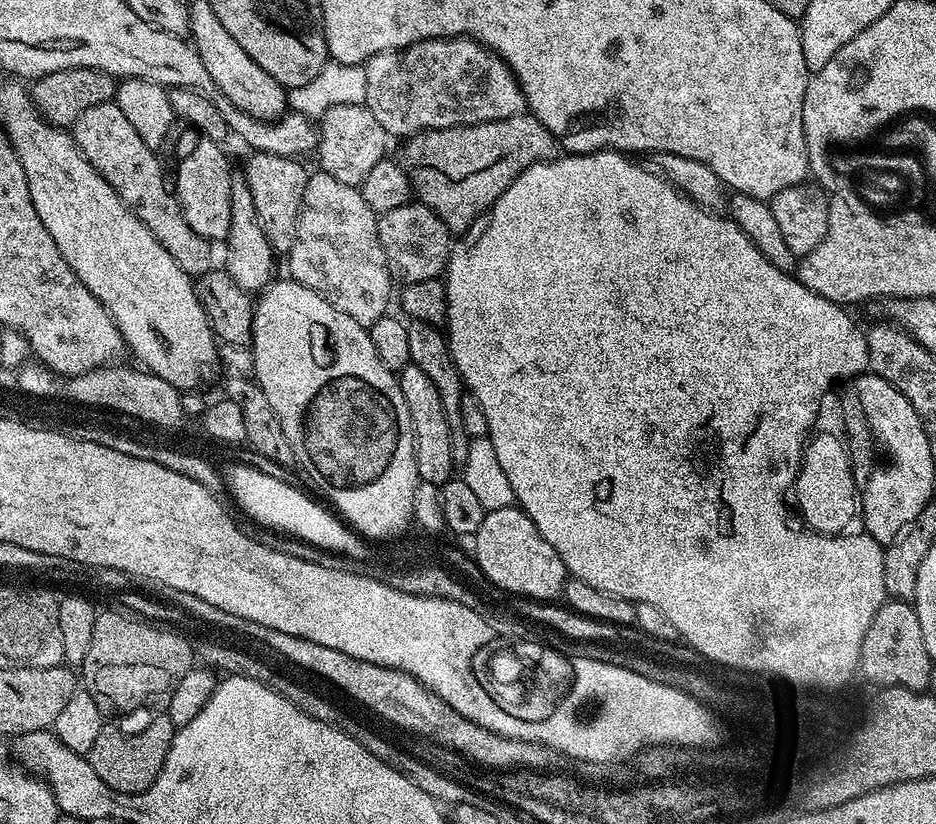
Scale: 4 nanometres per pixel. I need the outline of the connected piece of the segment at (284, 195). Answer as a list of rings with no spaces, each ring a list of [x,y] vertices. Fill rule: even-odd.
[[[253,151],[242,172],[247,182],[250,198],[254,198],[254,210],[258,214],[258,226],[262,226],[262,234],[266,234],[266,242],[270,242],[272,251],[286,254],[290,246],[294,246],[294,233],[298,231],[298,214],[302,206],[302,194],[306,190],[309,173],[299,159],[291,156],[279,156],[269,152]]]

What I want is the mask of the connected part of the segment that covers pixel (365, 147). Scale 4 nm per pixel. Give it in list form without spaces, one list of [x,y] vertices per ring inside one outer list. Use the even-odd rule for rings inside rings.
[[[364,104],[334,106],[318,120],[319,171],[330,174],[343,184],[359,186],[366,174],[370,174],[370,170],[374,170],[374,166],[385,159],[388,140],[389,129],[380,125],[378,118],[374,118],[374,114],[370,114]]]

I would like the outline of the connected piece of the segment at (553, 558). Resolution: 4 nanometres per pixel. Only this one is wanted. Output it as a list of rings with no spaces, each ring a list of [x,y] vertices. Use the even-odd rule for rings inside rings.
[[[513,506],[485,512],[474,543],[474,559],[485,581],[488,579],[490,583],[497,584],[508,592],[517,592],[517,597],[535,601],[548,602],[563,593],[566,569],[562,558],[558,558],[558,550],[554,550],[554,546],[542,538],[538,526],[534,526],[523,508]]]

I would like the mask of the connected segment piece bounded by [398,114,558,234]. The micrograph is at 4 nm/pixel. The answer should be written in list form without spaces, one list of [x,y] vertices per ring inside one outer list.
[[[531,114],[457,128],[435,128],[407,137],[401,144],[398,162],[412,179],[415,199],[440,216],[452,234],[464,232],[476,219],[479,221],[518,174],[539,160],[555,160],[558,155],[554,134]]]

